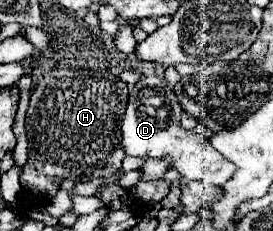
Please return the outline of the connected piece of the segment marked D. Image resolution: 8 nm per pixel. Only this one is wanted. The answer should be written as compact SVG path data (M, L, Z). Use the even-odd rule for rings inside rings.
M157 75L141 77L129 91L129 105L121 123L123 147L127 155L133 157L171 157L173 169L183 175L184 181L205 181L213 185L223 185L235 171L235 165L227 161L209 141L181 127L181 103L173 93L173 87Z

